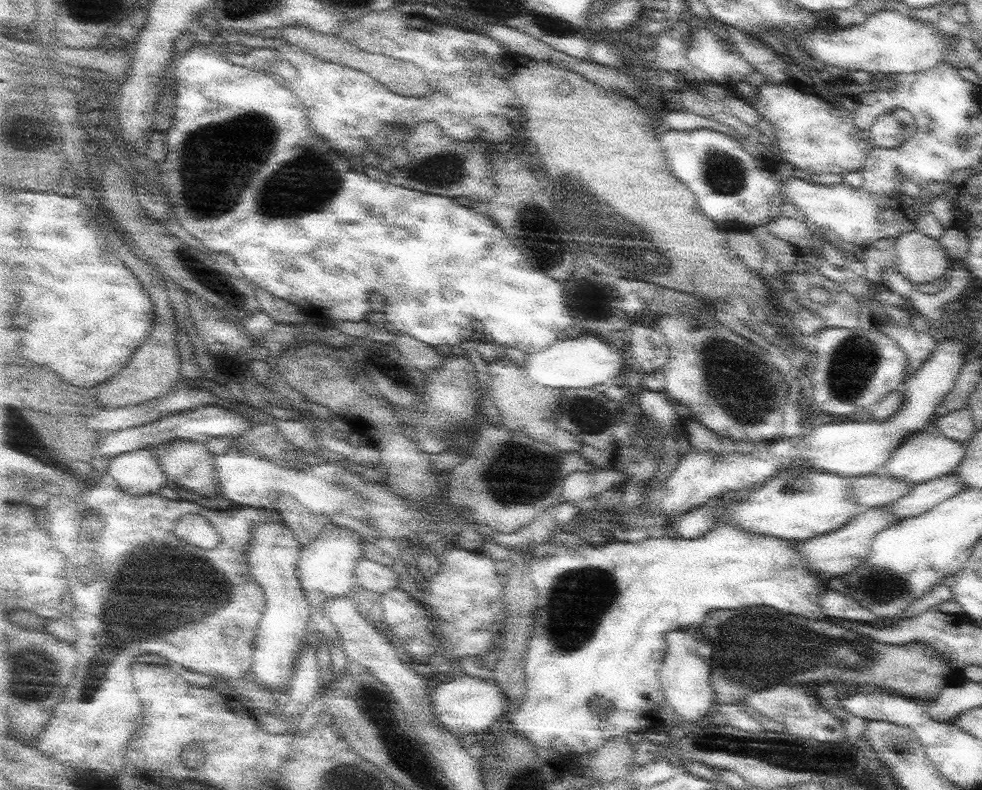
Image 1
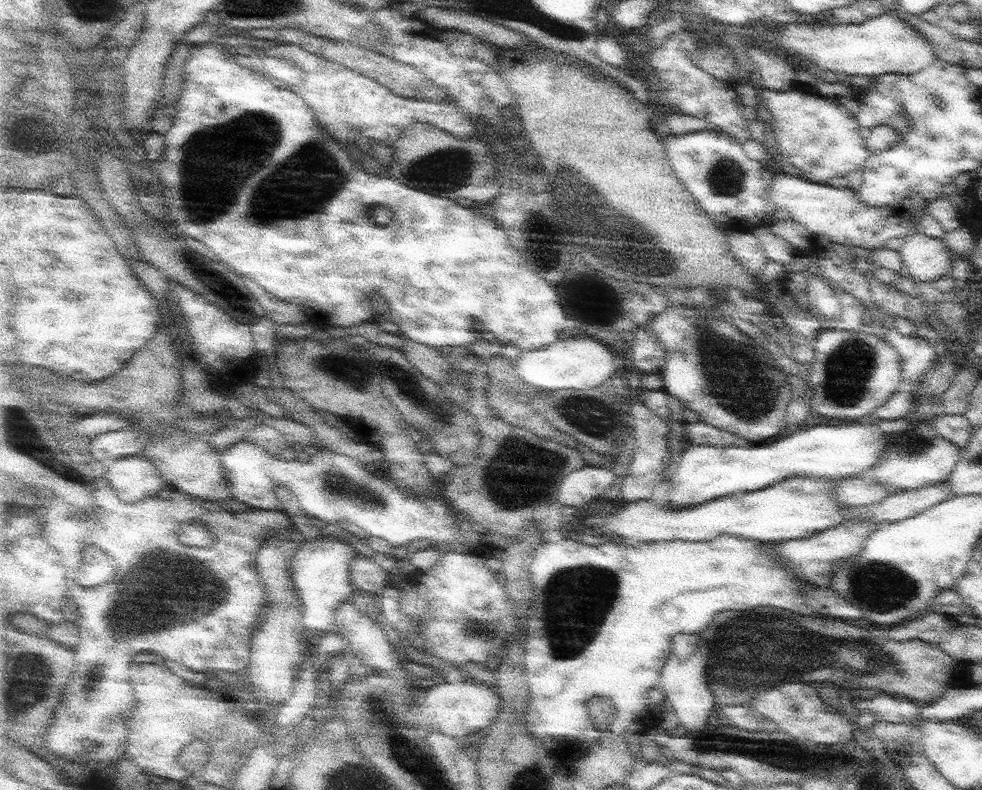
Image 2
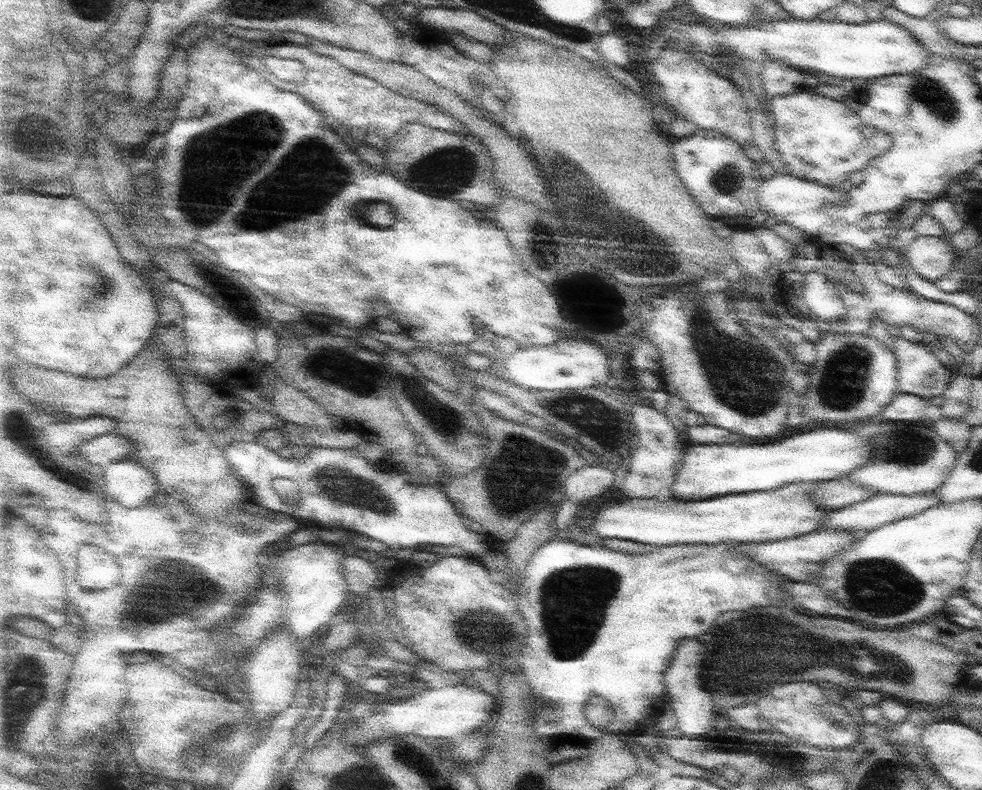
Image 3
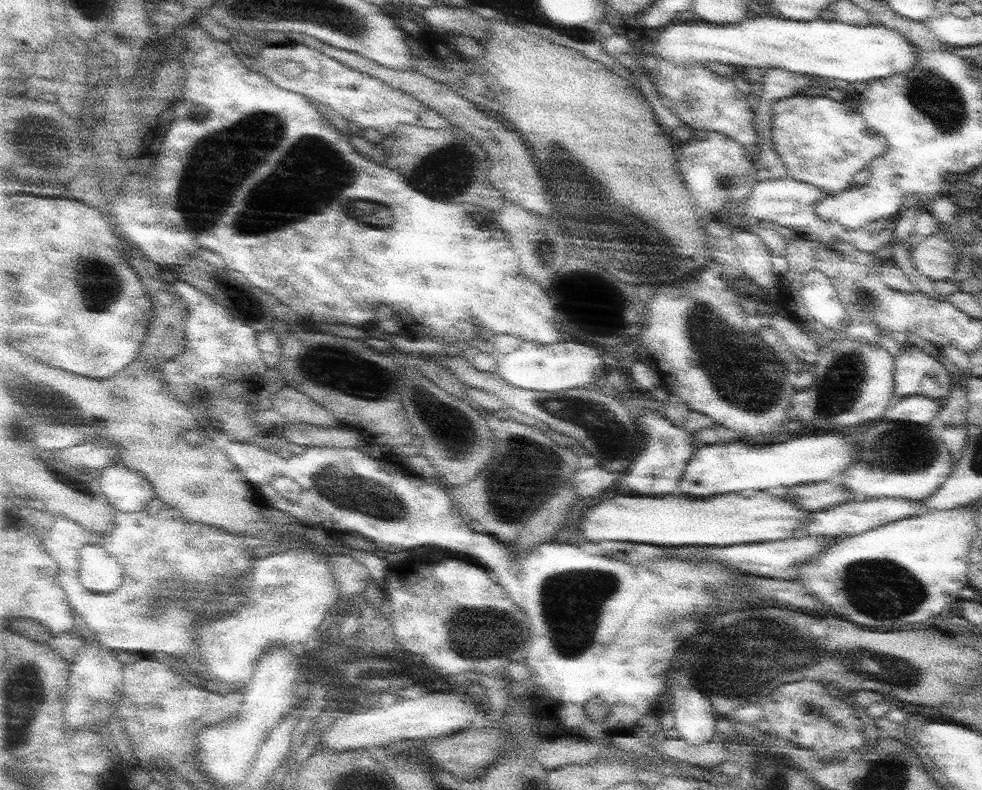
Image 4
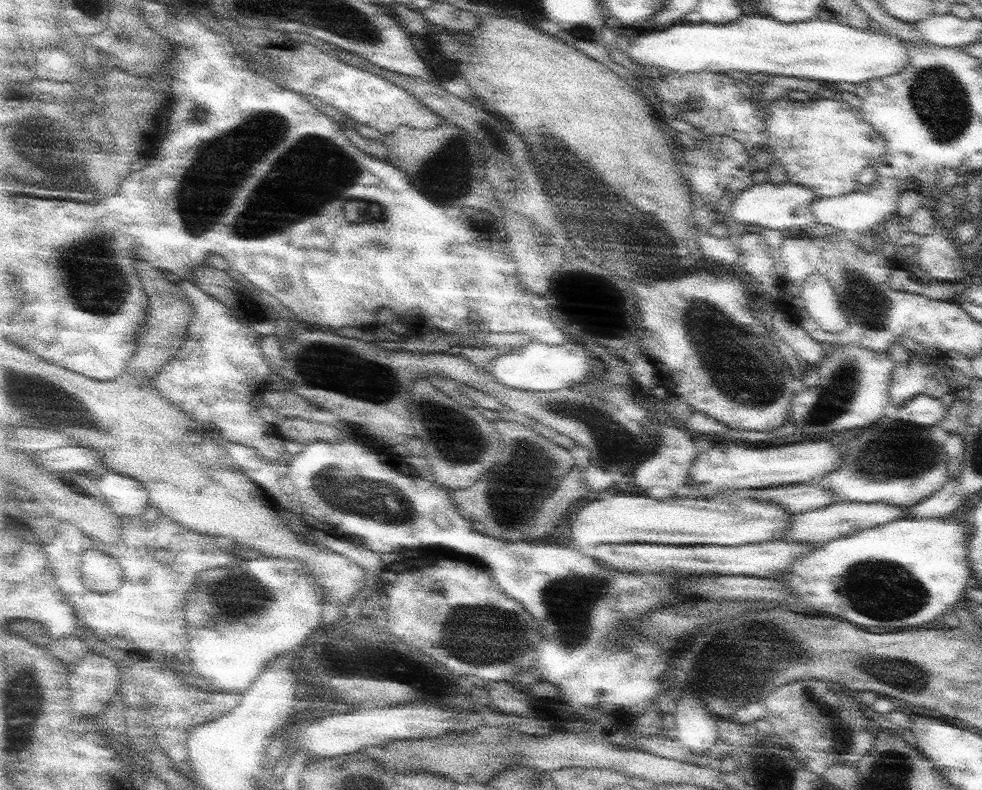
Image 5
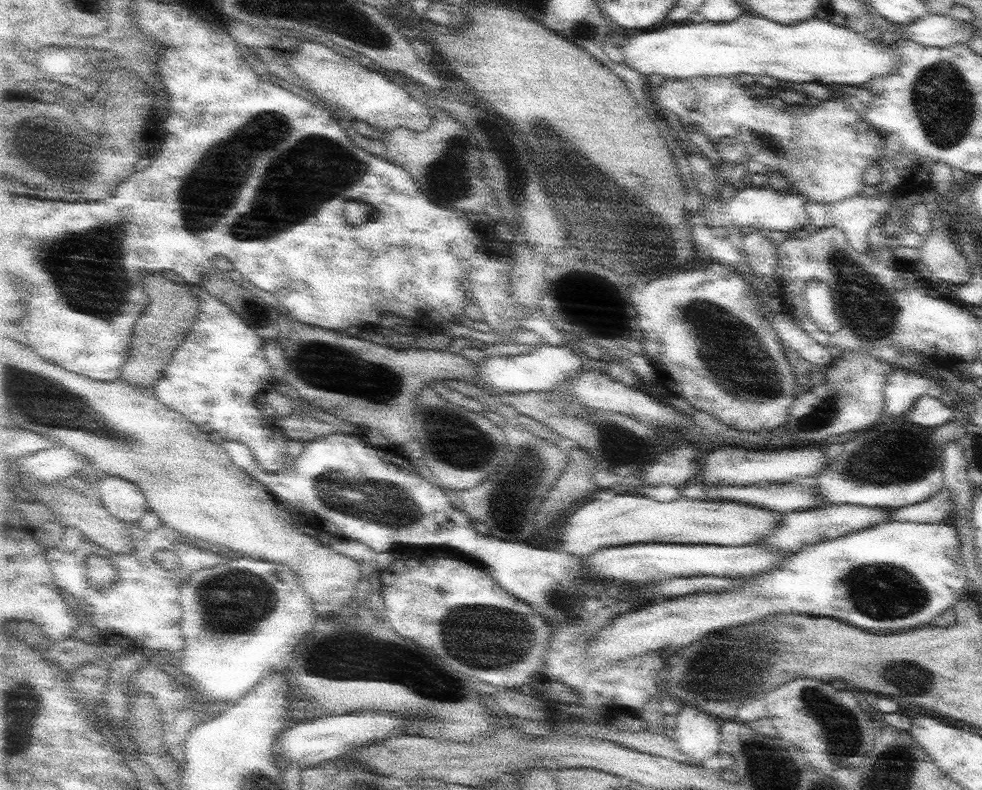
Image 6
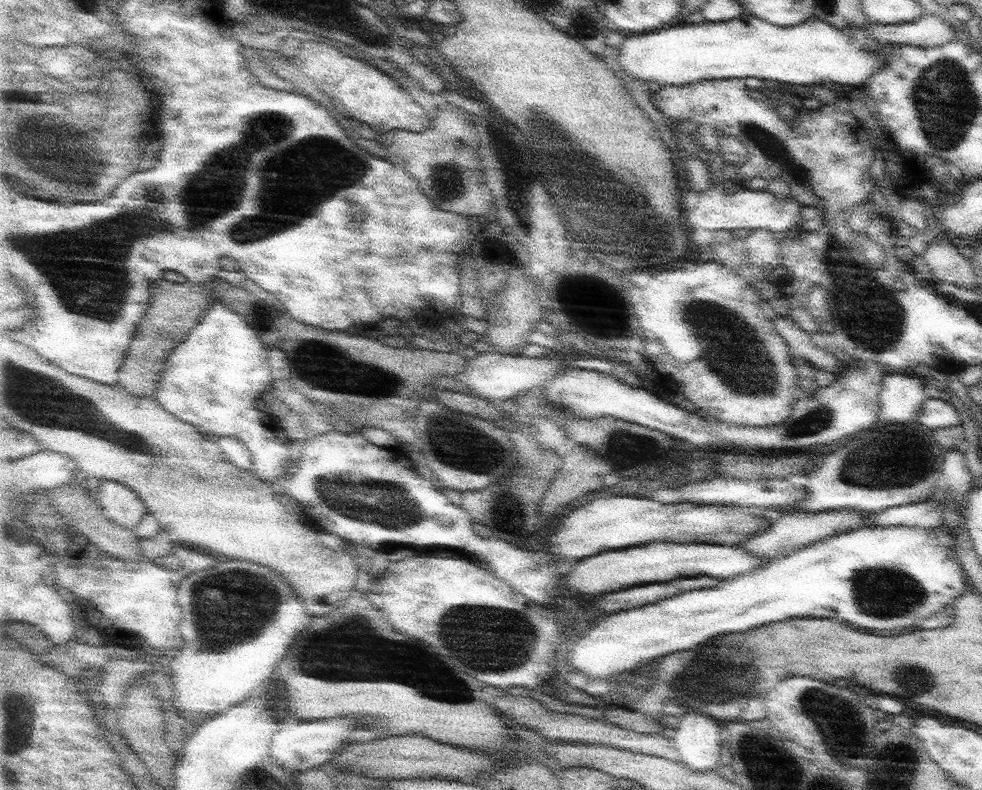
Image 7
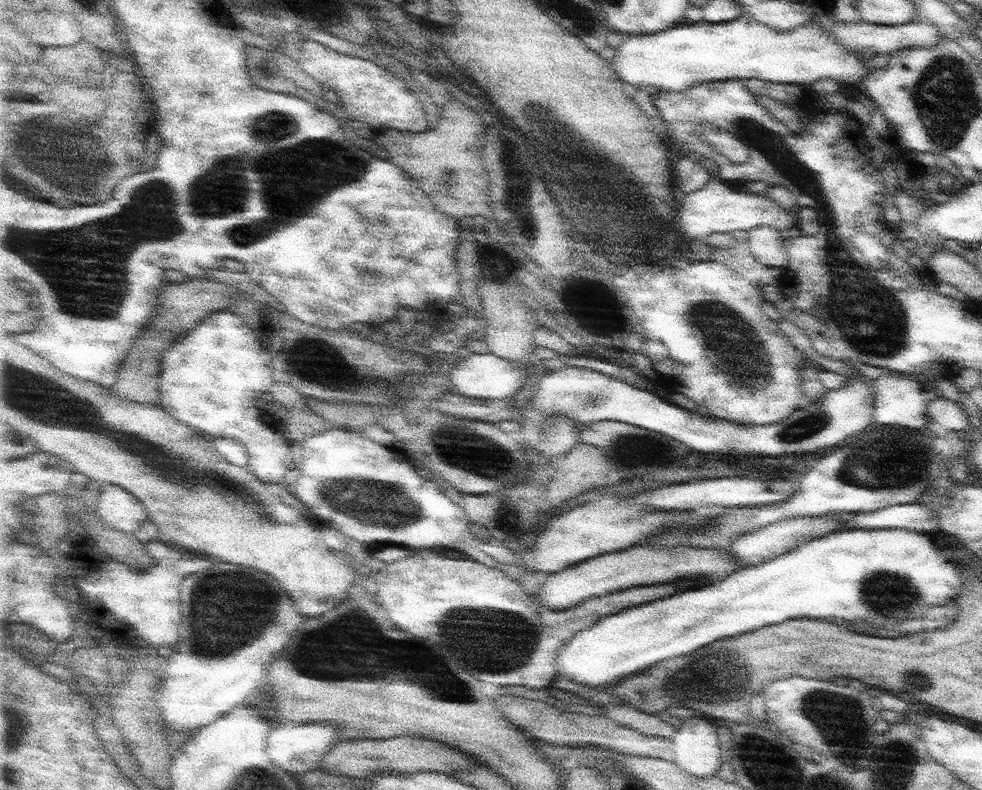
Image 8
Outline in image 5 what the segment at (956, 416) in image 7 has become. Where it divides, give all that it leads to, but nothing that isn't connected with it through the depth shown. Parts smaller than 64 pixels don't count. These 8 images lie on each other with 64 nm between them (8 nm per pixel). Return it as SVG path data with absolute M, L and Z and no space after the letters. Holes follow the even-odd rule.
M918 394L914 396L906 406L893 409L889 412L892 416L898 416L900 420L908 420L920 426L930 426L932 428L940 425L940 420L948 414L948 407L939 398Z

